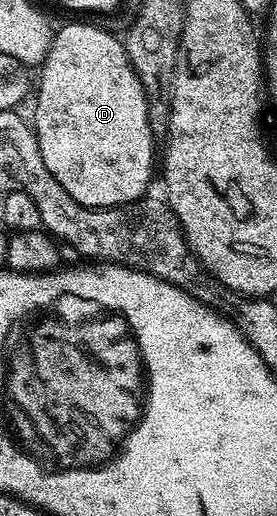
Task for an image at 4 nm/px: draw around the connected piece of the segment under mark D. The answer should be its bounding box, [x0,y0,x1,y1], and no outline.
[31,22,155,206]

